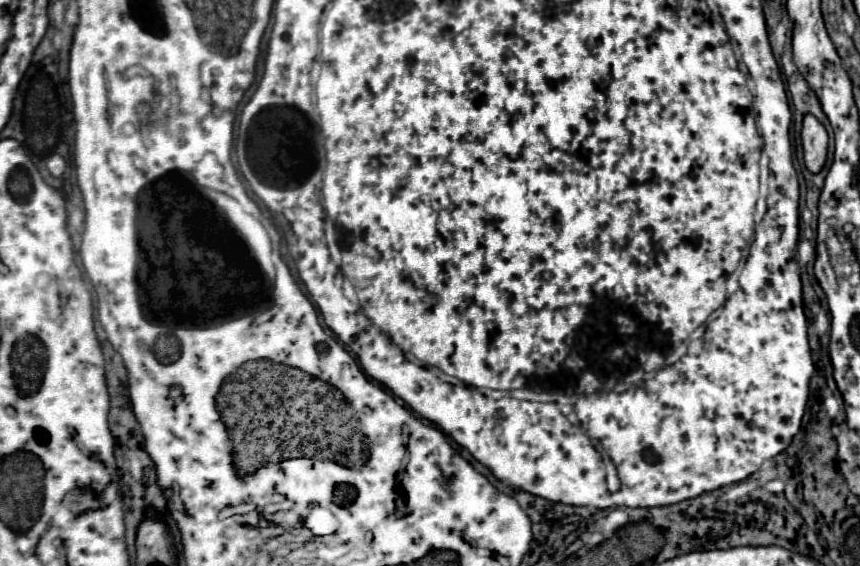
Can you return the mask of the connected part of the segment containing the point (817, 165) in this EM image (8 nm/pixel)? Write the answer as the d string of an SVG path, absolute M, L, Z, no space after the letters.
M814 115L804 117L802 147L804 147L804 163L806 163L808 171L818 173L826 163L828 133L826 133L824 125Z

